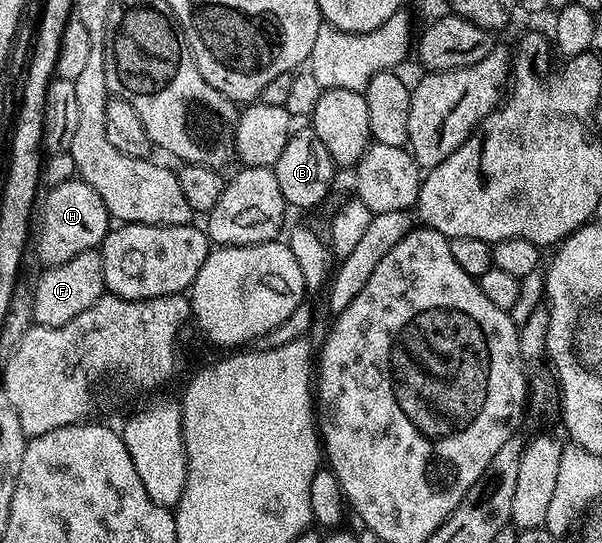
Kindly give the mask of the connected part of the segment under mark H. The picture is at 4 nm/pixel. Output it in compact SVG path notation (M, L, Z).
M78 177L65 178L47 190L48 196L44 204L43 199L39 204L38 222L34 227L34 245L43 266L62 265L62 261L70 261L70 257L78 257L78 253L97 250L110 230L110 216L106 205L102 205L102 197Z

